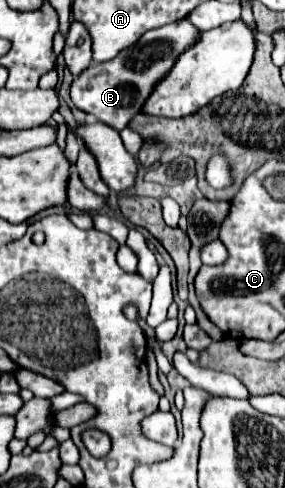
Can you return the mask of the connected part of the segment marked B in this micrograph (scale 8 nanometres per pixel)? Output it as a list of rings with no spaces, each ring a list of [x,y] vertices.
[[[180,19],[160,29],[144,33],[140,41],[124,49],[112,61],[94,63],[76,77],[70,89],[74,105],[86,113],[96,115],[100,121],[118,131],[124,129],[132,121],[132,117],[140,113],[142,105],[154,91],[154,85],[162,81],[162,77],[166,77],[166,73],[174,67],[178,55],[182,55],[200,41],[200,33],[202,31],[194,27],[188,19]]]

